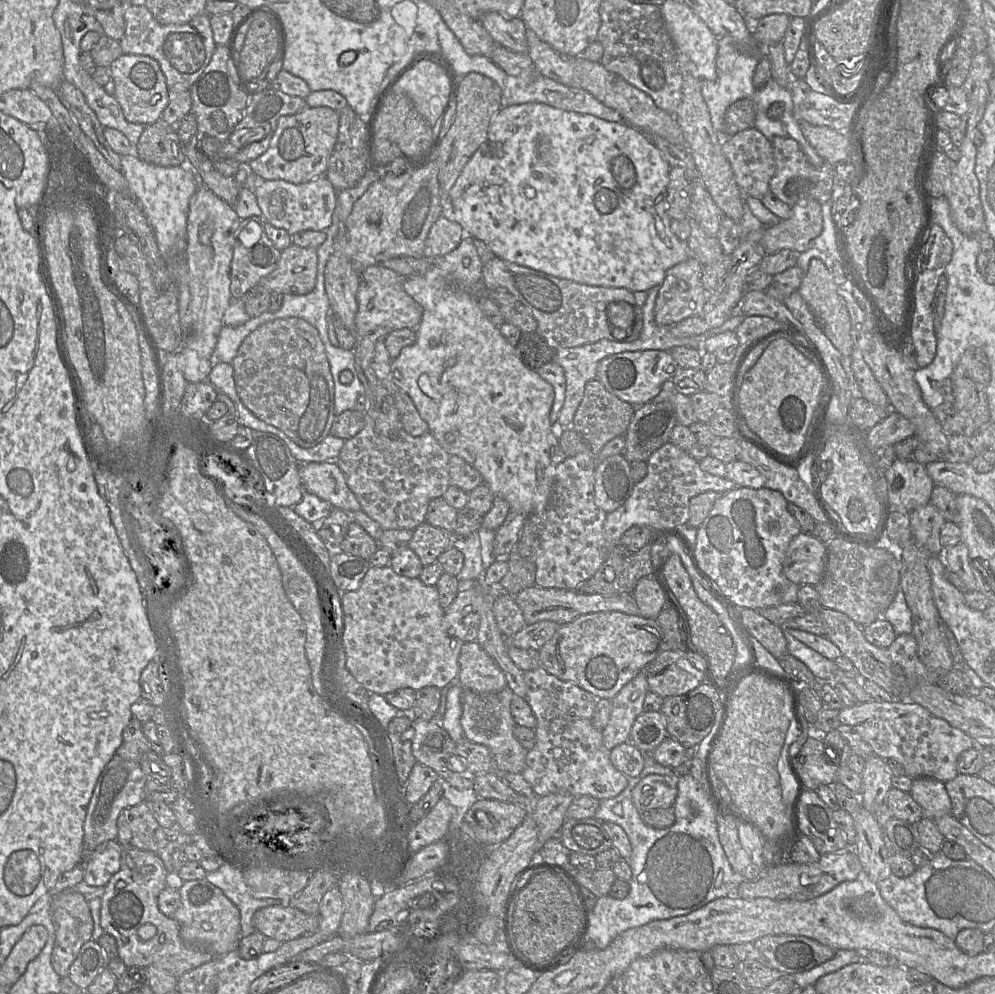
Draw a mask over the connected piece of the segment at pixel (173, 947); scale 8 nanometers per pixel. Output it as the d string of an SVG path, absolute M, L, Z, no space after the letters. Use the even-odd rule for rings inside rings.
M122 845L120 870L111 877L102 896L100 923L104 932L116 939L118 957L127 967L152 965L179 978L185 972L211 961L213 954L186 945L180 936L178 923L160 911L158 896L166 887L167 874L157 853ZM147 923L155 925L157 932L150 940L143 941L138 936L138 929Z

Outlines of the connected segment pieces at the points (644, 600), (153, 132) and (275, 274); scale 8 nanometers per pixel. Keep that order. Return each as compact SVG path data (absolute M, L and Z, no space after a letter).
M655 576L641 578L632 591L639 609L639 616L656 619L668 603L667 594L661 581Z
M161 118L146 125L136 146L137 156L147 163L163 167L187 164L176 127Z
M291 244L281 251L277 267L259 284L270 292L305 295L316 285L317 270L317 249Z

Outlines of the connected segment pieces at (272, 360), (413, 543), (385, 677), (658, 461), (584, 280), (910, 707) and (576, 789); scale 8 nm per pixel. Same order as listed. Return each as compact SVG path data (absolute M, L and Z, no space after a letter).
M280 318L262 324L241 343L232 361L236 391L243 404L262 421L282 430L302 448L312 448L329 434L335 419L334 381L318 330L304 319Z
M424 522L413 530L408 547L419 557L423 566L437 561L438 556L452 546L453 535Z
M371 566L357 590L342 592L341 603L345 666L368 692L383 696L406 687L414 691L427 686L441 689L458 676L458 658L464 642L447 632L445 609L439 603L435 586L425 585L419 578L398 575L390 566Z
M671 441L656 450L647 460L646 476L634 484L626 502L607 513L604 536L612 548L619 544L622 535L632 526L643 525L657 531L661 537L680 535L679 526L689 521L689 502L707 491L727 493L738 486L731 480L711 475L700 468L699 462Z
M537 102L501 107L490 122L486 140L471 156L450 189L443 216L457 221L466 235L480 239L497 257L509 262L580 284L626 288L632 292L648 291L661 285L668 269L692 256L686 241L680 240L670 227L666 199L670 168L645 133L625 122L607 121Z
M908 700L896 702L869 702L854 707L844 707L838 712L841 724L852 727L867 742L876 756L898 761L912 779L927 777L943 783L958 774L959 755L977 747L973 738L938 718L926 708Z
M542 666L524 671L526 700L536 717L536 742L526 755L522 772L530 784L534 796L540 797L553 793L568 793L574 797L592 796L599 800L614 798L628 785L628 777L618 771L610 760L610 751L603 743L603 729L592 724L592 717L598 699L569 681L564 681L548 673Z

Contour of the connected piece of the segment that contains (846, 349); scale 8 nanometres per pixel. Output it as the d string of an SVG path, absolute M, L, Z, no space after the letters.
M811 259L809 269L802 278L798 292L811 309L819 326L832 344L842 355L850 357L853 351L850 317L845 301L838 293L838 287L834 282L832 271L820 259Z

